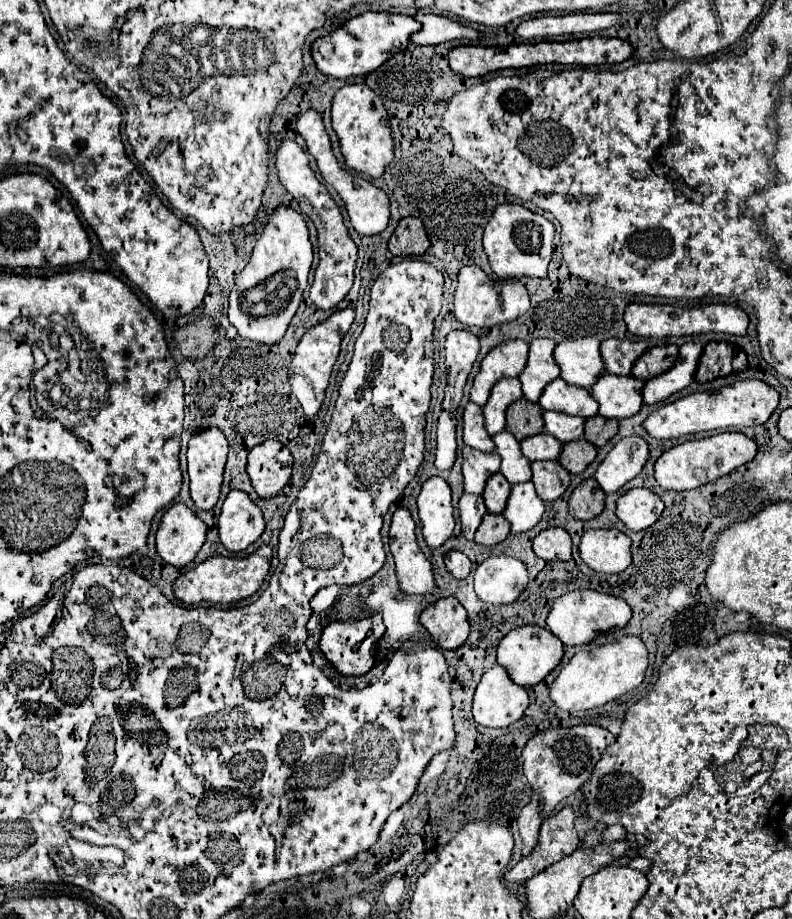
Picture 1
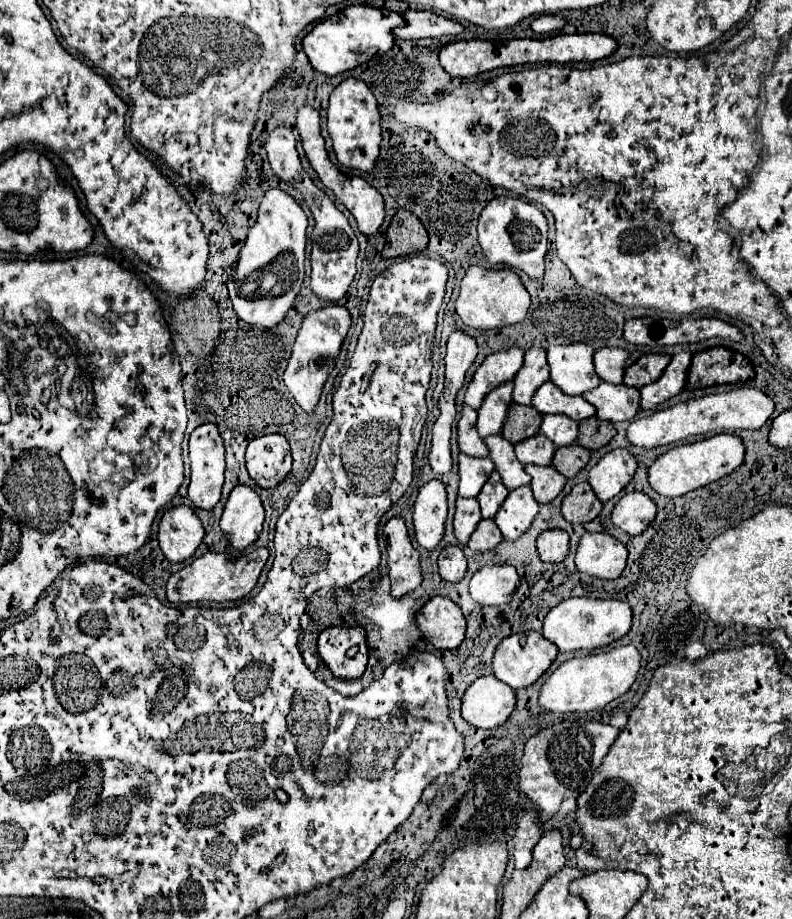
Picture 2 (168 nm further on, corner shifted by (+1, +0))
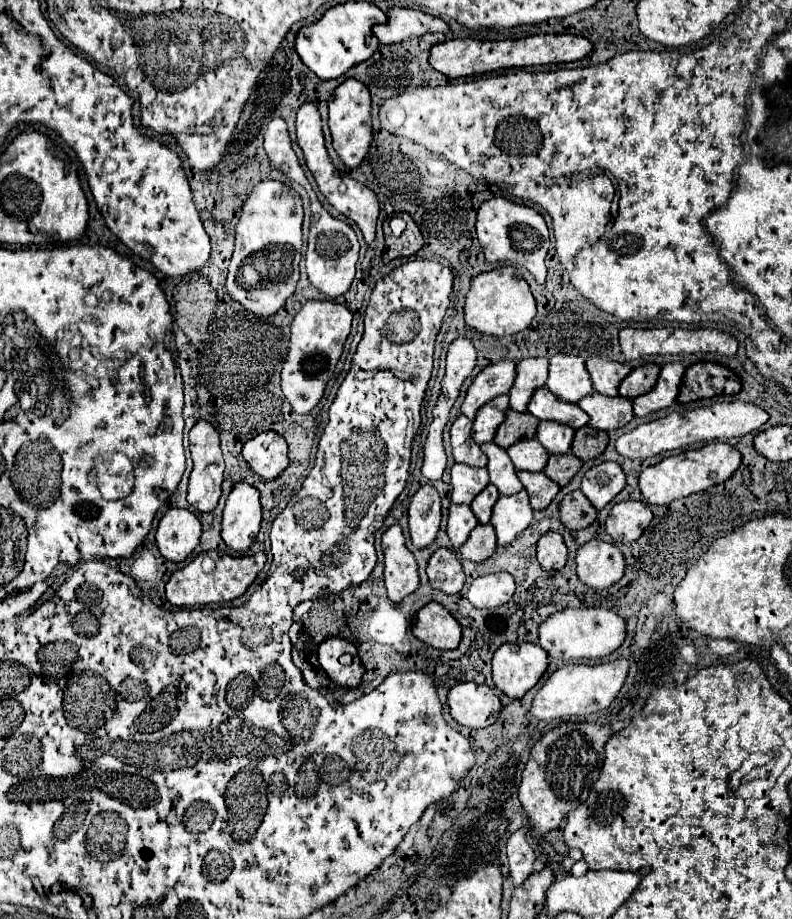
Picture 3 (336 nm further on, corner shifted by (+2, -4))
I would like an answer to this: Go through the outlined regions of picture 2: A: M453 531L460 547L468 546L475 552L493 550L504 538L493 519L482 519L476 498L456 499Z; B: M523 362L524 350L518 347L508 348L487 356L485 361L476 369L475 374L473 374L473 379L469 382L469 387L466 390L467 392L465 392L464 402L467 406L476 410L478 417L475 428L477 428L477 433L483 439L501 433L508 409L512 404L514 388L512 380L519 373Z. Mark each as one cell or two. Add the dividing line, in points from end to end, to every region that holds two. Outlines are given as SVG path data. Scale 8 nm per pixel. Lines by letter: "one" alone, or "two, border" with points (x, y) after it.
A: two, border (482, 519), (466, 541), (467, 544)
B: two, border (511, 382), (506, 381), (495, 387), (482, 400), (476, 410)

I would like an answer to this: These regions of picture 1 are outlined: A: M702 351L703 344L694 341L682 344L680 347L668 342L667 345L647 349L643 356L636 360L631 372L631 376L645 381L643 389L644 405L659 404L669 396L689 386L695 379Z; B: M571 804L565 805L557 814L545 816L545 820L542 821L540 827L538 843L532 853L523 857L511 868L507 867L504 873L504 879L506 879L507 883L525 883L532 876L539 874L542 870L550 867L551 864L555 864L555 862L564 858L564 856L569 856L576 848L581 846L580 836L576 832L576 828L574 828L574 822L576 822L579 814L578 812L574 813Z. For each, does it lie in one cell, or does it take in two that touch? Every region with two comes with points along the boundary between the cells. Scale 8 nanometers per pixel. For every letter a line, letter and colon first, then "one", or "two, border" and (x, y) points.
A: two, border (679, 347), (673, 364), (660, 374), (645, 381)
B: one

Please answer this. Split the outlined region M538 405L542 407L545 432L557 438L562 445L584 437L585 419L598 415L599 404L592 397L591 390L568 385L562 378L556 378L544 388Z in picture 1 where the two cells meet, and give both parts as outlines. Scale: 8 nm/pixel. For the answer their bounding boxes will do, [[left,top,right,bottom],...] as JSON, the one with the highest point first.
[[538,378,599,419],[543,411,585,445]]

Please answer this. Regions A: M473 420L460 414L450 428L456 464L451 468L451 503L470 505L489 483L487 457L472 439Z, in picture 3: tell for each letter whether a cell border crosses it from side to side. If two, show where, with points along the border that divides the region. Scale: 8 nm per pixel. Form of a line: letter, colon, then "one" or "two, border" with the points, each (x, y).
A: two, border (456, 463), (460, 462), (485, 467)

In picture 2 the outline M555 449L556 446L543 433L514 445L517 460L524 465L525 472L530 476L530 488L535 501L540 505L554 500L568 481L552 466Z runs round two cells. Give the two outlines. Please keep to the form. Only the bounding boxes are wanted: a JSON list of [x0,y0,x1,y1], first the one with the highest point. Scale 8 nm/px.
[[514,433,556,466],[524,464,568,505]]

